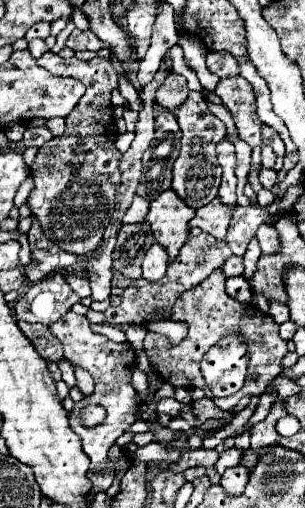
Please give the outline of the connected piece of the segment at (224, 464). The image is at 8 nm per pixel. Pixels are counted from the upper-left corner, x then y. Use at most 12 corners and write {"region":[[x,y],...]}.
{"region":[[234,447],[222,451],[214,465],[218,475],[240,465],[240,453]]}

